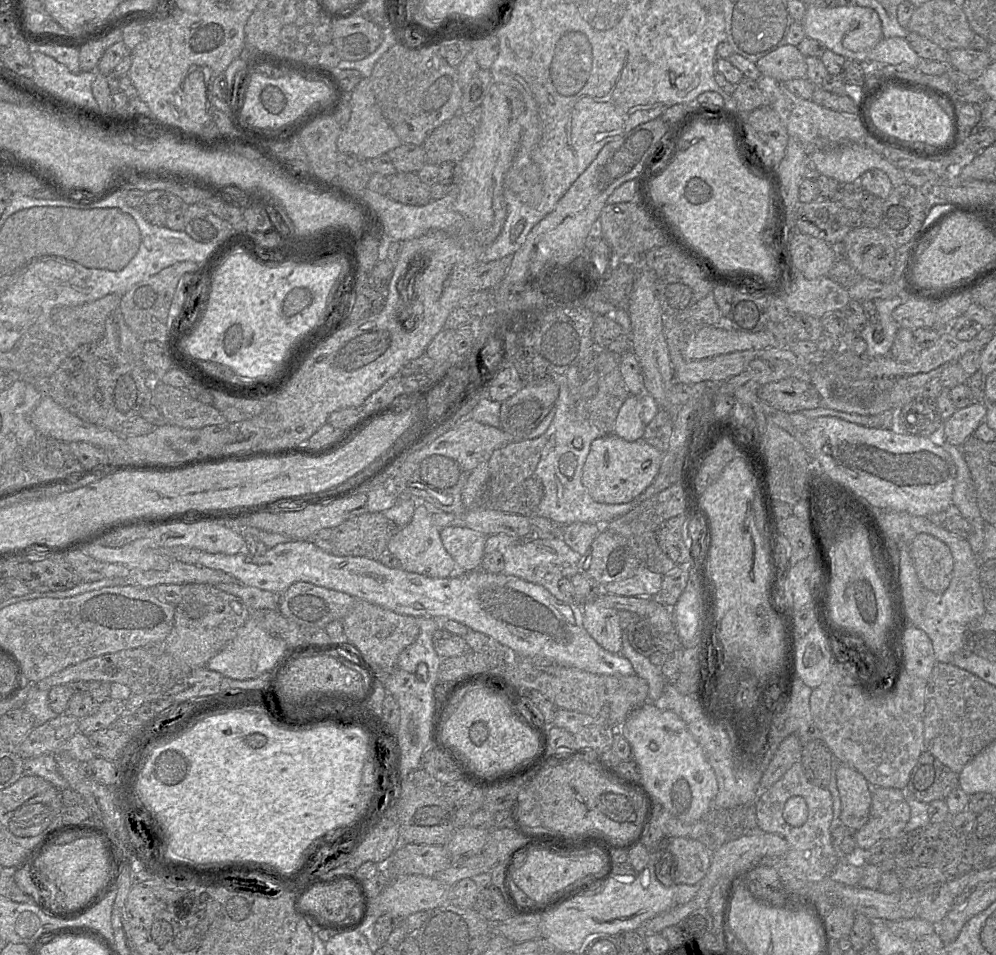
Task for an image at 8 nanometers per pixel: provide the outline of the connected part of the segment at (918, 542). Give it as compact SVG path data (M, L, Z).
M919 533L909 545L909 551L921 585L933 593L944 592L953 572L949 547L930 534Z

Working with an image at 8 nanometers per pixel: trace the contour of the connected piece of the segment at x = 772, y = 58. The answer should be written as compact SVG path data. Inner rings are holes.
M788 44L759 59L756 66L761 75L781 82L805 78L807 74L806 58L797 46Z

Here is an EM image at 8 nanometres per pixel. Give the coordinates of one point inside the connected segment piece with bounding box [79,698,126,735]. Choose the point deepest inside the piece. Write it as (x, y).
(105, 714)

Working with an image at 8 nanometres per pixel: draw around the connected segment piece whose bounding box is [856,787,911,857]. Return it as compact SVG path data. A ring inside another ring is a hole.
M872 787L872 802L867 823L857 831L857 857L878 841L896 838L910 819L906 792L896 788Z

